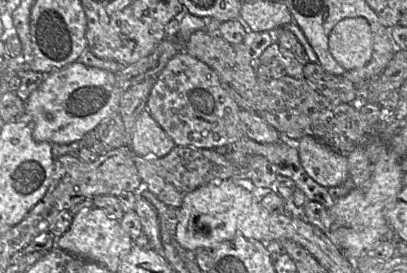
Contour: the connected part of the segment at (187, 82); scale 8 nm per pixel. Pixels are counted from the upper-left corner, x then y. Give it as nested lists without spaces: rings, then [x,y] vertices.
[[[186,51],[177,53],[158,75],[146,109],[176,146],[216,149],[244,137],[239,105],[216,71]]]

